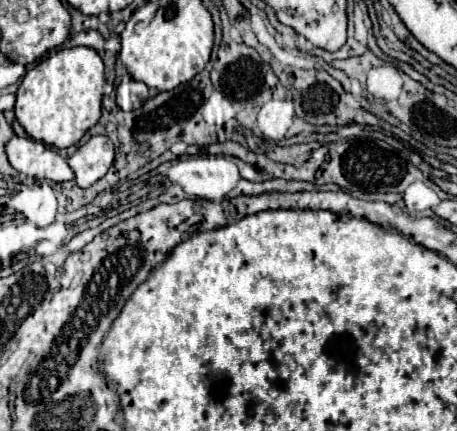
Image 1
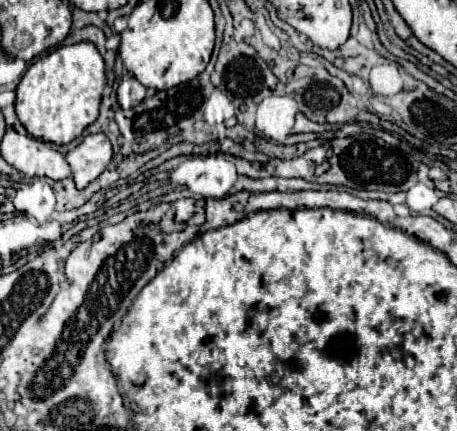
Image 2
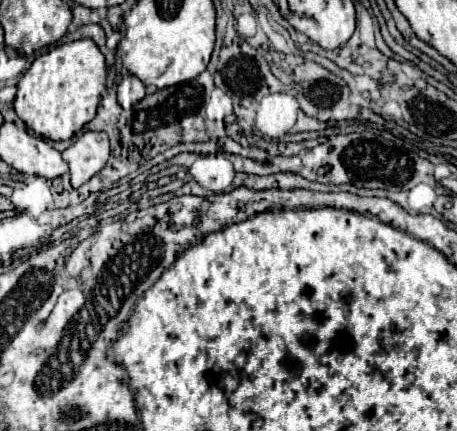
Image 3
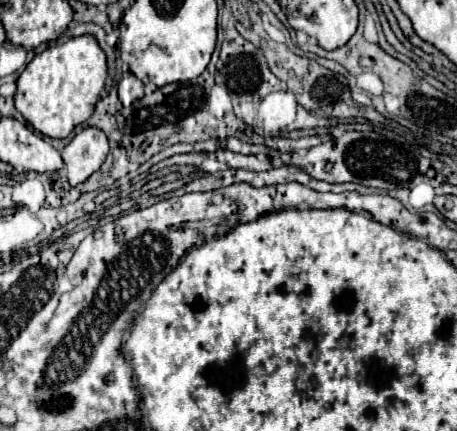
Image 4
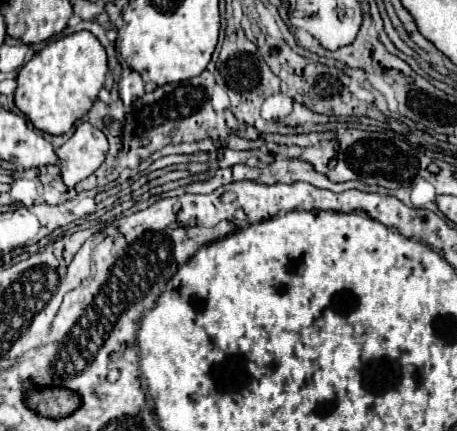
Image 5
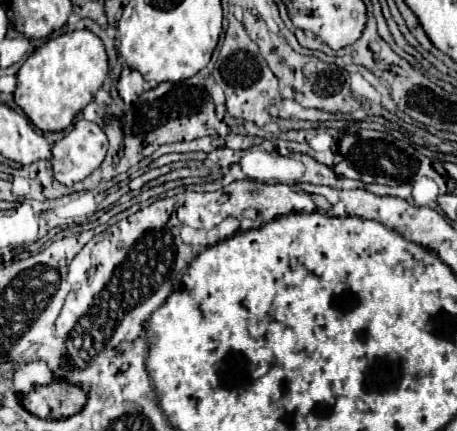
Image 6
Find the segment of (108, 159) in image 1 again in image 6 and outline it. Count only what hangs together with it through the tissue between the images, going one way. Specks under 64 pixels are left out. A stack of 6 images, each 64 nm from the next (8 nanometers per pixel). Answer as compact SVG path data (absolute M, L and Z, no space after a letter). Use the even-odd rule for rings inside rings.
M78 120L70 134L52 146L54 176L64 186L72 186L90 176L104 160L108 138L102 128L88 120Z

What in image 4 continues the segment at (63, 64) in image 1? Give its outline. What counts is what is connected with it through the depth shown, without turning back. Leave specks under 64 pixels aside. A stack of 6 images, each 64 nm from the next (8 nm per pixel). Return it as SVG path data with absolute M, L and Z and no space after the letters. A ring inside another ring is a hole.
M94 36L70 38L36 54L18 78L16 110L26 122L48 138L66 138L78 124L94 114L94 106L106 84L106 56Z

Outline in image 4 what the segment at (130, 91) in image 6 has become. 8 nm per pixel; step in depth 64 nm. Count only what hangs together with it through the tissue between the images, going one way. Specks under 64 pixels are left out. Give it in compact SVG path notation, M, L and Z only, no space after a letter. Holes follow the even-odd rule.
M126 72L118 84L118 98L124 106L130 106L134 100L140 100L144 96L144 84L132 74Z

